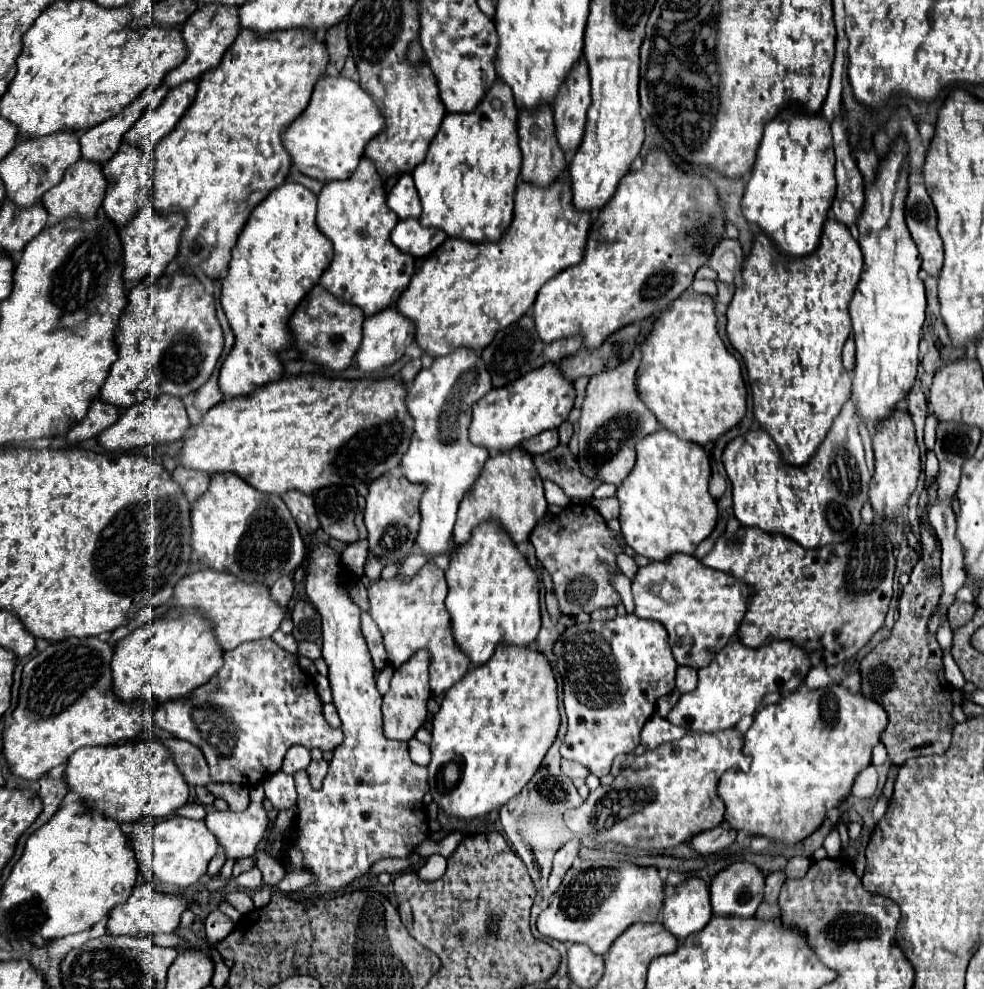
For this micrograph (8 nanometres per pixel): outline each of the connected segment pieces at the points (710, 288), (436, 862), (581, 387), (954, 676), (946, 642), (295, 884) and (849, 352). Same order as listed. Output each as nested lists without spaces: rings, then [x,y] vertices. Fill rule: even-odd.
[[[695,279],[693,281],[693,291],[699,293],[699,295],[709,295],[709,297],[715,297],[717,295],[717,287],[713,281],[701,281],[701,279]]]
[[[439,853],[431,855],[419,869],[419,877],[425,879],[425,881],[433,881],[433,879],[439,879],[443,873],[445,873],[445,863],[447,859]]]
[[[580,377],[574,382],[574,387],[576,391],[576,396],[575,396],[575,403],[574,407],[575,408],[580,408],[583,404],[585,395],[586,395],[586,387],[589,382],[588,377]]]
[[[943,652],[943,664],[945,667],[945,679],[949,681],[949,684],[957,689],[963,689],[966,681],[950,652]]]
[[[945,620],[941,624],[936,639],[937,641],[939,641],[939,645],[941,645],[943,649],[951,649],[951,641],[953,641],[953,633],[950,628],[948,620]]]
[[[297,871],[297,873],[287,873],[283,877],[283,881],[275,885],[275,889],[283,891],[283,893],[293,893],[293,891],[307,887],[309,883],[313,883],[313,875],[309,875],[307,871]]]
[[[849,337],[845,347],[843,347],[843,365],[845,365],[847,371],[853,371],[853,365],[855,365],[855,343],[853,343],[853,337]]]

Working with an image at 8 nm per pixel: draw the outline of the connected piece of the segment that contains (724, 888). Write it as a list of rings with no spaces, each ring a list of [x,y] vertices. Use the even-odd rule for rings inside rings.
[[[733,863],[711,881],[711,905],[717,915],[753,917],[763,901],[765,877],[753,863]]]

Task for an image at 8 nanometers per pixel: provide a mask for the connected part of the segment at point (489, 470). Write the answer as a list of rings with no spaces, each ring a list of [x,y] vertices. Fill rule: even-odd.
[[[513,447],[513,451],[501,451],[485,461],[477,483],[465,493],[459,505],[457,523],[453,529],[455,545],[463,545],[465,541],[469,541],[471,531],[487,519],[499,521],[513,537],[513,541],[519,543],[529,537],[529,533],[533,531],[537,521],[543,519],[545,513],[547,501],[543,495],[543,483],[533,465],[533,457],[523,447]]]

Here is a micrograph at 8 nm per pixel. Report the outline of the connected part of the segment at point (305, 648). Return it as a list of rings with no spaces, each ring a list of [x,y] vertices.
[[[299,643],[299,653],[301,655],[305,655],[305,657],[309,657],[311,661],[317,661],[317,659],[321,659],[321,649],[315,645],[315,643]]]

